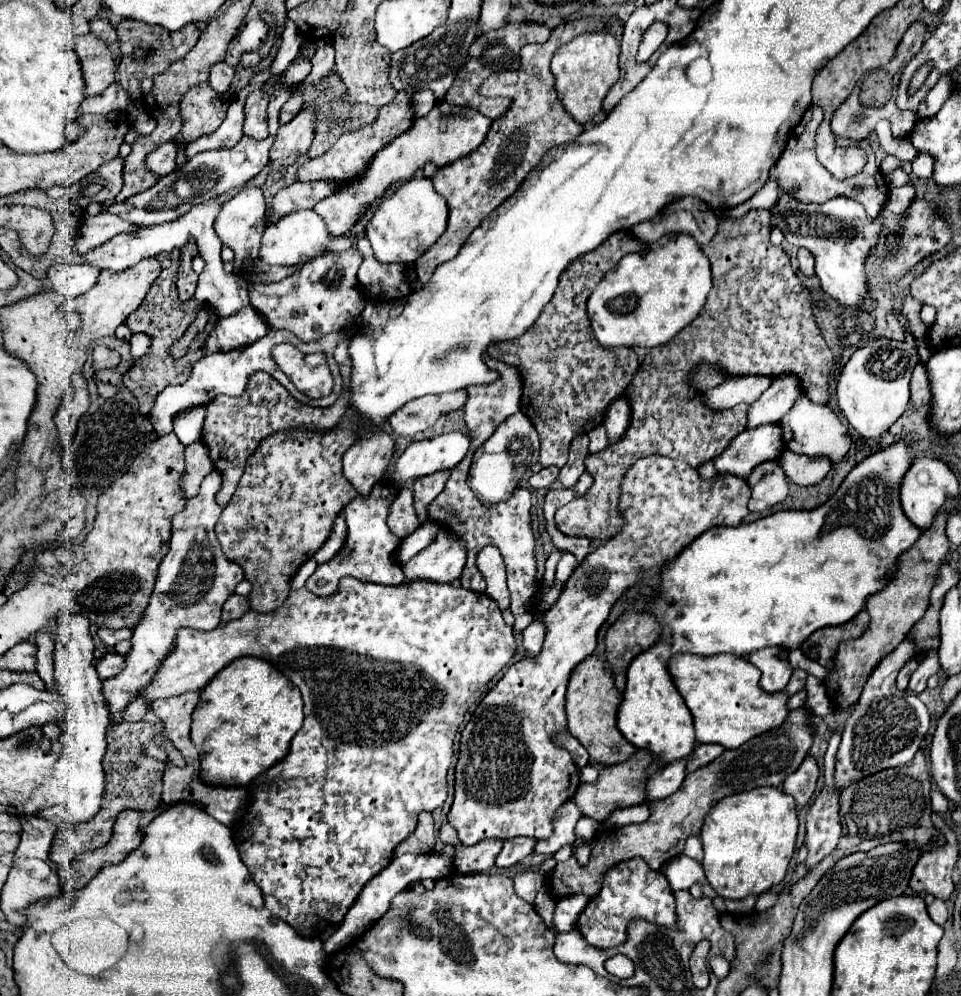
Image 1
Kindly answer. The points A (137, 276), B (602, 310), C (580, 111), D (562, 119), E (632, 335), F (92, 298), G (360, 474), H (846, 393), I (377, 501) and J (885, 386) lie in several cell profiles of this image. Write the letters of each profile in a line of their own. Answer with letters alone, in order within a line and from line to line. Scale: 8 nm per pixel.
A F
B E
C
D
G
H J
I

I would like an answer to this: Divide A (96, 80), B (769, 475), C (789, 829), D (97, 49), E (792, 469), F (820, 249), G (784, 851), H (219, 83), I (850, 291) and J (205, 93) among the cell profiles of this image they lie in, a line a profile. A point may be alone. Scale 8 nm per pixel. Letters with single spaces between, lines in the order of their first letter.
A D
B
C G
E
F I
H
J

